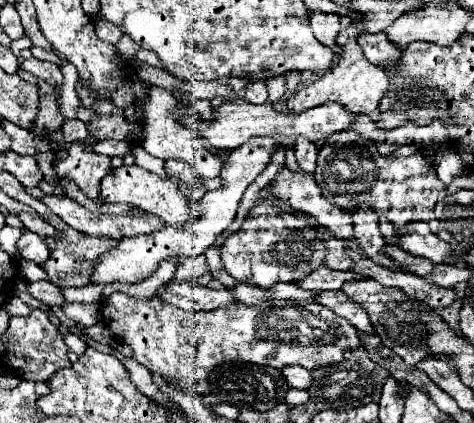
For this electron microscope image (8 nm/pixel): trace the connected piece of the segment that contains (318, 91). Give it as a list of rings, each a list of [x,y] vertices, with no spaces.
[[[364,20],[352,22],[344,30],[344,40],[346,40],[344,52],[336,58],[334,68],[328,70],[326,74],[322,74],[320,78],[316,78],[314,82],[310,82],[308,86],[302,86],[296,94],[292,94],[286,102],[290,112],[304,112],[308,108],[322,106],[326,102],[338,102],[352,114],[368,114],[372,120],[378,118],[378,104],[386,96],[386,92],[390,90],[390,78],[384,68],[370,64],[368,58],[364,56],[364,52],[360,52],[360,46],[356,40],[362,30],[364,30]]]

